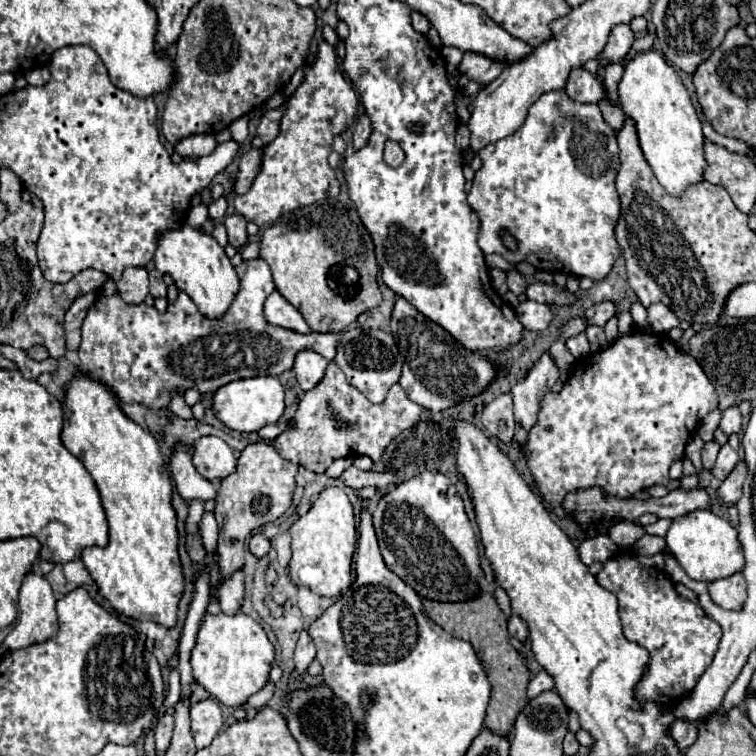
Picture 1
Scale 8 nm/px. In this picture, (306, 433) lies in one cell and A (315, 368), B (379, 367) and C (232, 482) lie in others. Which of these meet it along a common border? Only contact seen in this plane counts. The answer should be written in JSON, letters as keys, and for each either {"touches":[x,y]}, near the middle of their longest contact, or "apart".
{"A":{"touches":[320,378]},"B":{"touches":[360,391]},"C":{"touches":[285,458]}}

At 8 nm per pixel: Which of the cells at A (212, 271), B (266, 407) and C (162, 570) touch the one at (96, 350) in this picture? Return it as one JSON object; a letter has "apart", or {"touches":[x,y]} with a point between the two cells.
{"A":{"touches":[228,308]},"B":{"touches":[244,378]},"C":{"touches":[103,384]}}

